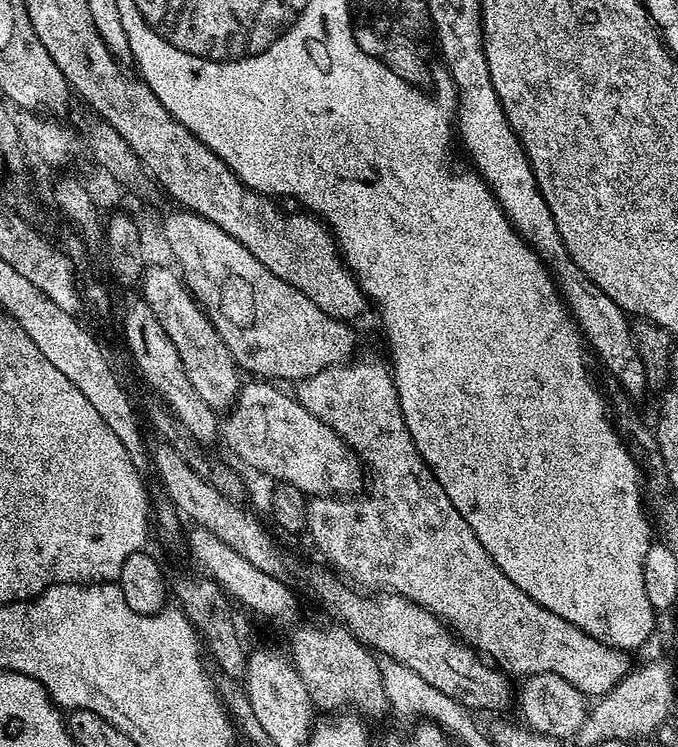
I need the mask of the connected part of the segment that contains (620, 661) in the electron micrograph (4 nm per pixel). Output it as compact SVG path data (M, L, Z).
M359 360L335 364L332 368L324 368L320 372L315 372L308 379L299 381L297 388L300 389L295 389L294 392L300 405L308 410L310 414L314 414L314 418L318 418L326 426L334 429L358 457L359 463L366 469L366 491L363 494L357 494L351 498L318 496L307 501L306 532L312 535L312 540L316 543L317 550L325 556L321 557L341 577L347 578L353 585L359 586L361 589L391 590L400 596L406 597L410 602L422 606L426 611L433 612L469 648L475 650L481 657L487 658L505 674L511 674L513 677L516 675L516 678L533 676L534 674L558 674L558 678L564 678L566 682L570 682L570 686L574 686L588 698L599 698L614 690L620 680L624 676L627 676L630 671L630 665L628 665L629 653L619 648L611 648L594 638L590 638L590 634L578 630L578 626L566 622L566 618L558 618L558 614L554 614L542 606L538 606L538 602L534 602L525 592L518 590L518 586L514 586L514 582L510 582L510 578L506 578L506 574L502 574L502 570L498 570L495 562L484 553L484 548L478 542L474 530L470 530L466 518L462 518L462 514L458 514L458 510L454 510L454 502L450 502L450 498L446 498L446 490L442 490L440 483L433 478L432 472L428 468L428 463L418 454L418 450L410 438L410 430L402 418L402 410L400 409L398 394L396 393L396 384L392 381L392 375L389 369L385 365L383 368L382 365L371 364L368 360Z

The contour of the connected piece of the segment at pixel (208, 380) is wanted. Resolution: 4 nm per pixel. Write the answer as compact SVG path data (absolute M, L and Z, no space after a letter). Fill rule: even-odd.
M160 264L153 268L152 265L145 267L138 292L146 306L154 310L154 318L158 318L162 330L166 330L166 338L174 342L174 350L178 350L178 358L182 358L182 370L186 370L186 378L190 378L190 386L198 390L202 402L214 410L231 408L236 403L236 395L240 393L241 373L203 309L188 293L188 287L180 279L177 269L172 266L163 268Z

